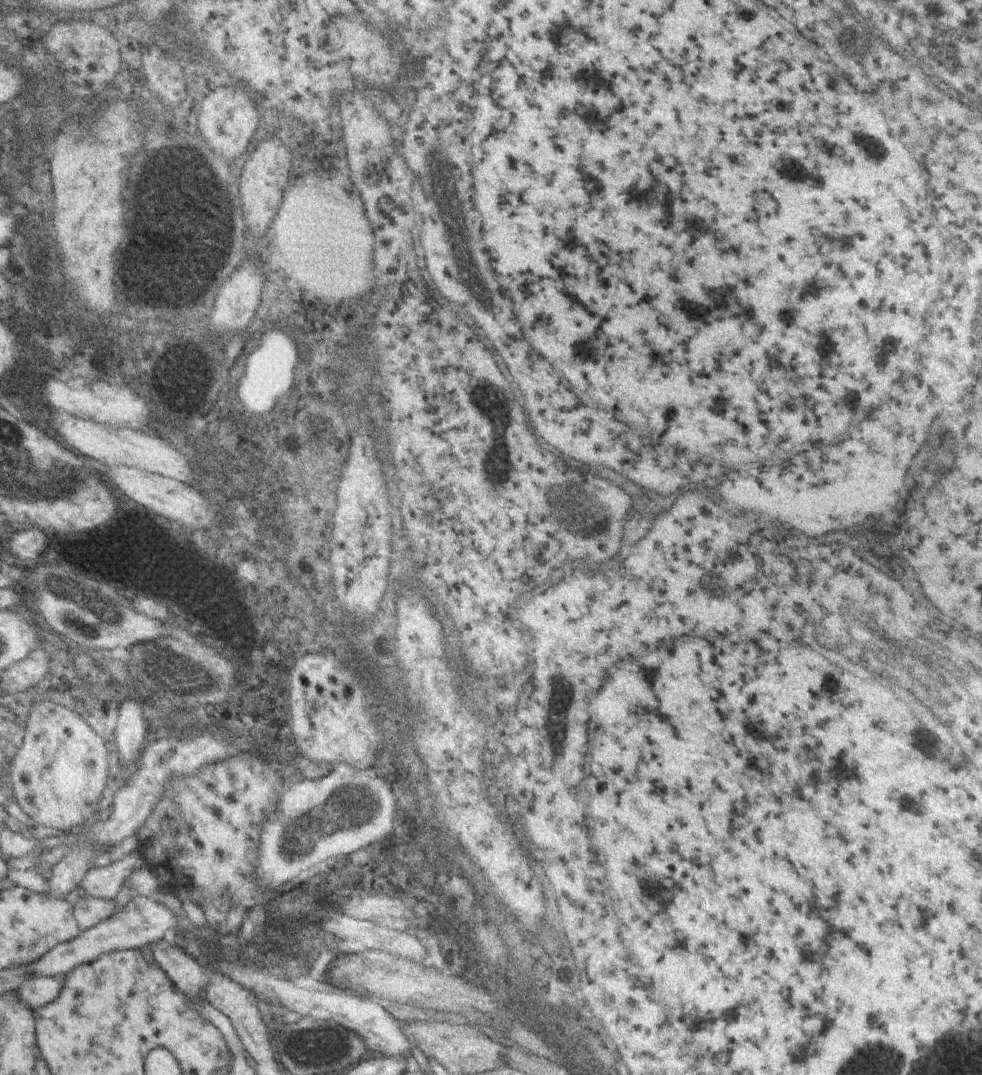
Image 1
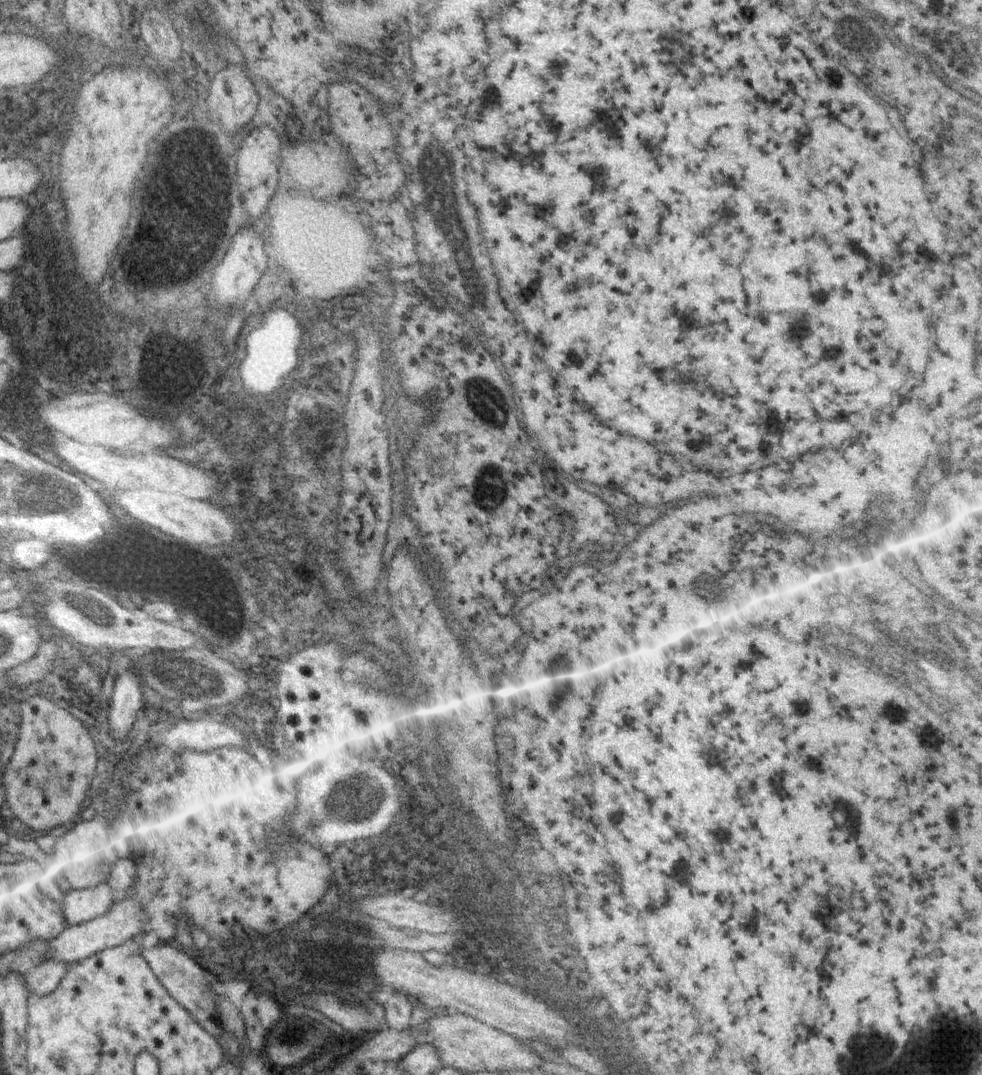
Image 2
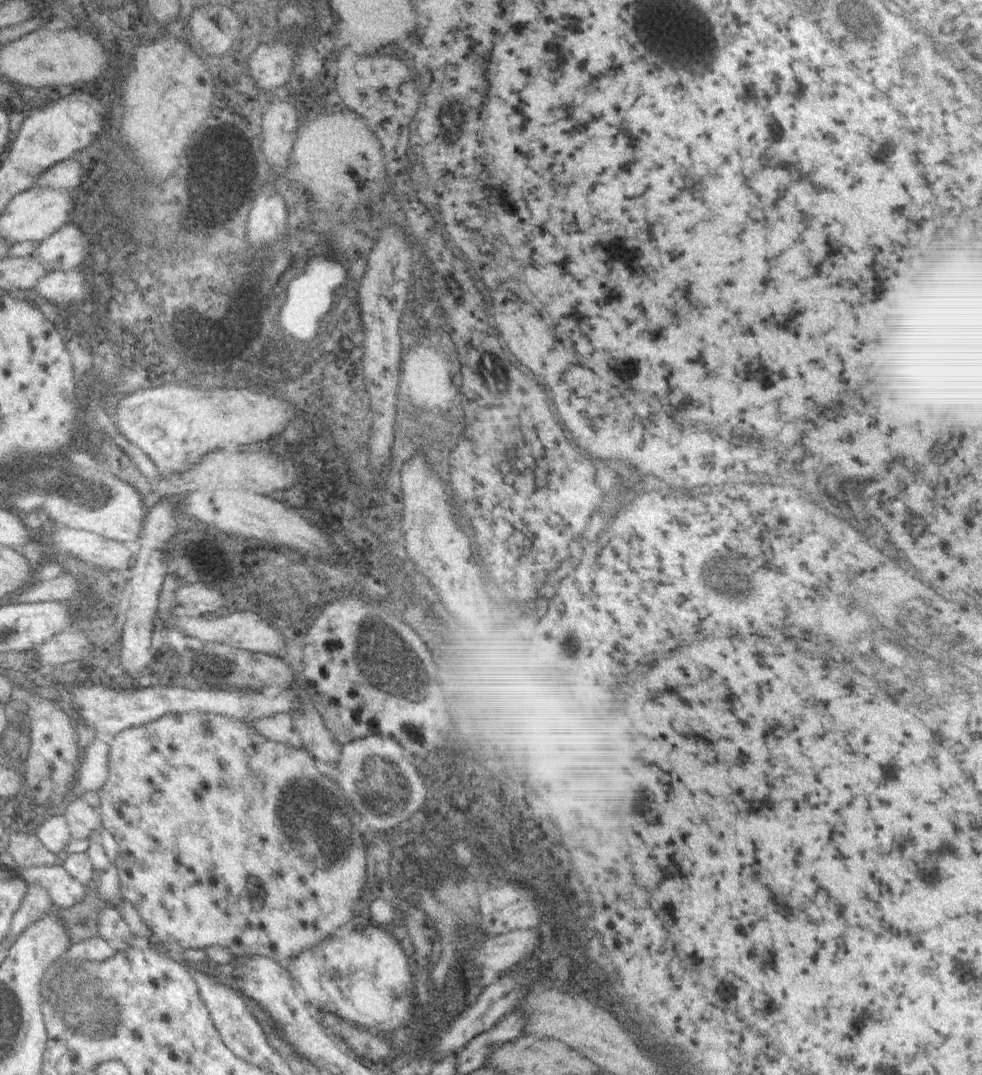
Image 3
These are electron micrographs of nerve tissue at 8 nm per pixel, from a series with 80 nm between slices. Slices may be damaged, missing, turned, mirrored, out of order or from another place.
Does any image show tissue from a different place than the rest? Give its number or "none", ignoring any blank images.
none

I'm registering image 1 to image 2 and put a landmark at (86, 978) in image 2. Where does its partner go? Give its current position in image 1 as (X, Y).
(102, 981)

